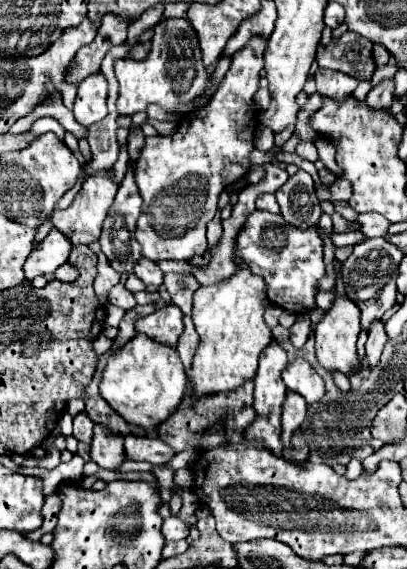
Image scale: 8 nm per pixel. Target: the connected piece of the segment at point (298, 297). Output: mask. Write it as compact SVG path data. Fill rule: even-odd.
M253 211L237 235L237 249L233 251L235 265L245 263L253 275L265 279L267 297L273 305L291 313L307 313L315 307L317 283L325 275L323 241L317 229L301 231L285 223L281 215L269 211Z

